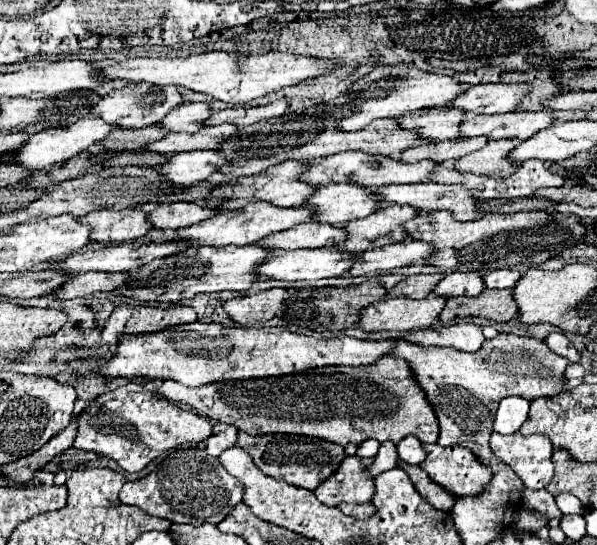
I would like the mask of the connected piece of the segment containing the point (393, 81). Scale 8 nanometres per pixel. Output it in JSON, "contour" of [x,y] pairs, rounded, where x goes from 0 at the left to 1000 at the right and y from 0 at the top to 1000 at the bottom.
{"contour":[[[631,121],[621,136],[601,143],[591,158],[588,169],[598,169],[601,180],[595,180],[588,198],[598,198],[598,206],[588,217],[575,217],[564,235],[568,239],[605,239],[625,224],[625,217],[668,217],[709,198],[725,198],[725,194],[749,194],[765,172],[776,172],[786,154],[765,150],[759,139],[742,139],[742,136],[722,136],[698,128],[695,121]]]}

